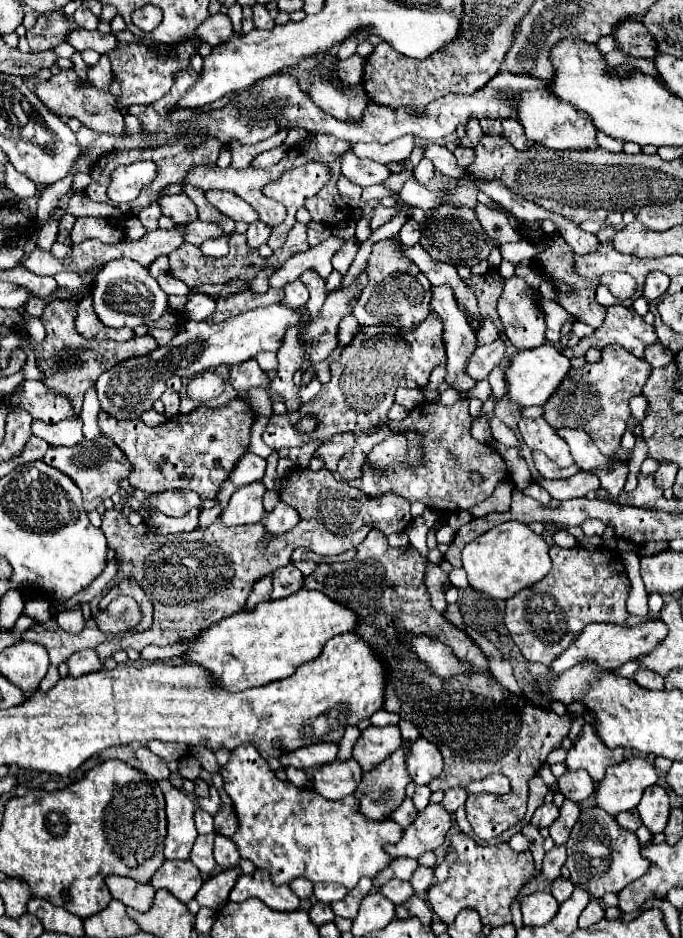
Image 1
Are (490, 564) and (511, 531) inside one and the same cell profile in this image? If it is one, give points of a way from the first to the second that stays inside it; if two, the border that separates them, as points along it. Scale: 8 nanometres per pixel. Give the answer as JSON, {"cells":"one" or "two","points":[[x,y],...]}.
{"cells":"one","points":[[502,545]]}

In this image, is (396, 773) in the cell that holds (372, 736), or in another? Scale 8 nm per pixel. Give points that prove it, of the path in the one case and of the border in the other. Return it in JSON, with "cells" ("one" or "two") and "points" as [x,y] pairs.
{"cells":"two","points":[[364,772],[375,769],[397,749],[404,746]]}

